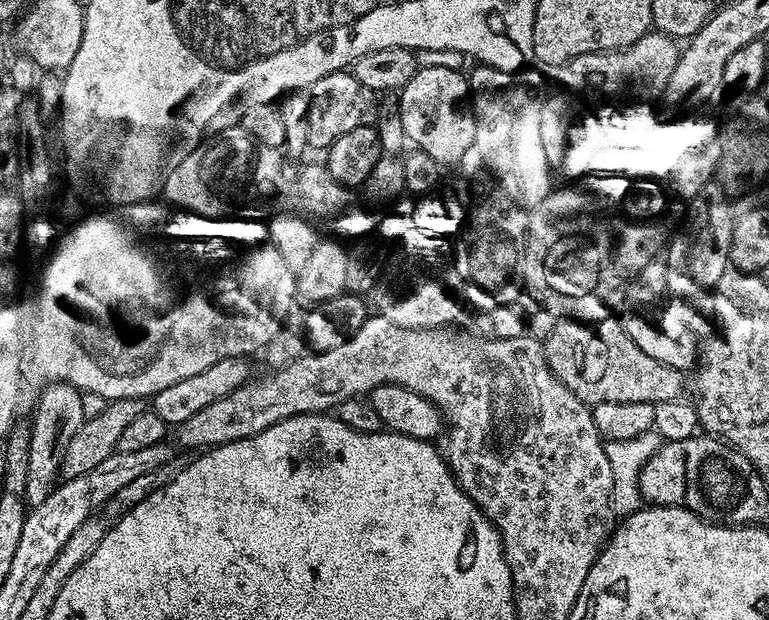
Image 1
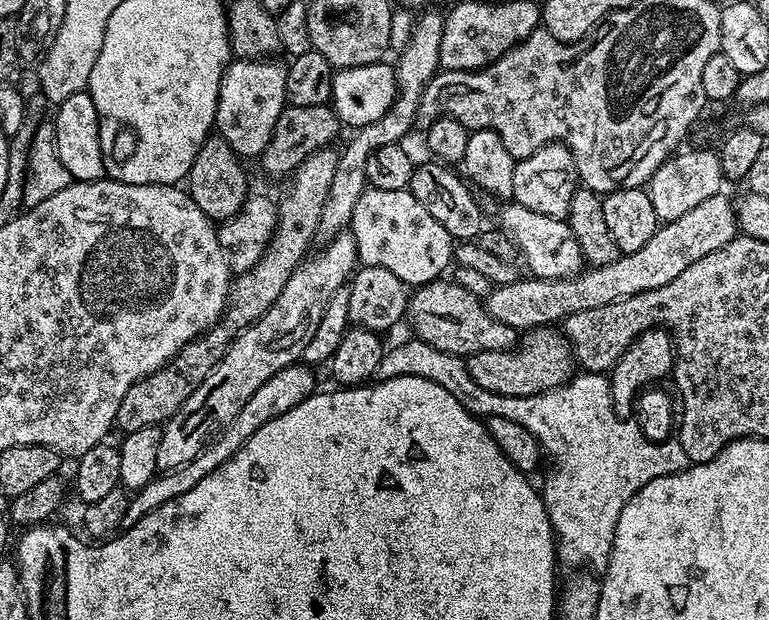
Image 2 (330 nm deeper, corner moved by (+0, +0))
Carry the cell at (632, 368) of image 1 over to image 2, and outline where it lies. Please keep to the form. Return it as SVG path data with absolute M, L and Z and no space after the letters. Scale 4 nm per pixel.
M556 326L527 329L515 346L502 350L482 350L467 357L466 363L470 378L474 378L482 390L507 396L529 396L551 388L561 388L574 375L572 346Z

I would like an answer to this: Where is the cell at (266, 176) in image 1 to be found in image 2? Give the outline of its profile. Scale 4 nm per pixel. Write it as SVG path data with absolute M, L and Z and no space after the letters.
M369 187L358 198L355 217L350 225L350 231L356 237L356 251L359 263L363 266L382 266L382 270L390 270L403 284L419 286L431 284L439 280L454 260L454 241L450 233L442 226L442 222L434 222L430 210L414 198L411 190L378 190Z

